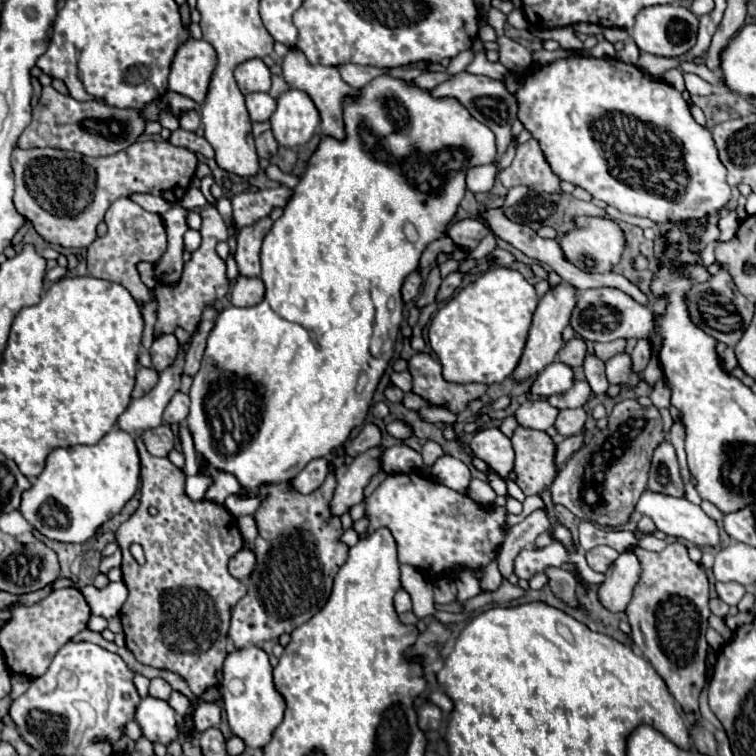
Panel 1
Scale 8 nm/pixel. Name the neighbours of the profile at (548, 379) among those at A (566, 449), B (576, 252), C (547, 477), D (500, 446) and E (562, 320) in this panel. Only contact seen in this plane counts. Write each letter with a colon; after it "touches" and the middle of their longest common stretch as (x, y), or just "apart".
A: apart
B: apart
C: apart
D: apart
E: touches (544, 368)

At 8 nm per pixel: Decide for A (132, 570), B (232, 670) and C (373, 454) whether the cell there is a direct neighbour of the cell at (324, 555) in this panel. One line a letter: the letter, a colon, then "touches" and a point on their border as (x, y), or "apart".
A: touches (231, 612)
B: touches (242, 647)
C: touches (332, 496)

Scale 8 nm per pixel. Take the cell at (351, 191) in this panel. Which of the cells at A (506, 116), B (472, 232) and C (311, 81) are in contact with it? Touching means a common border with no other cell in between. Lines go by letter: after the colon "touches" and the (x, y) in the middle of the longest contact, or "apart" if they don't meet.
A: touches (471, 115)
B: touches (446, 227)
C: touches (343, 123)

